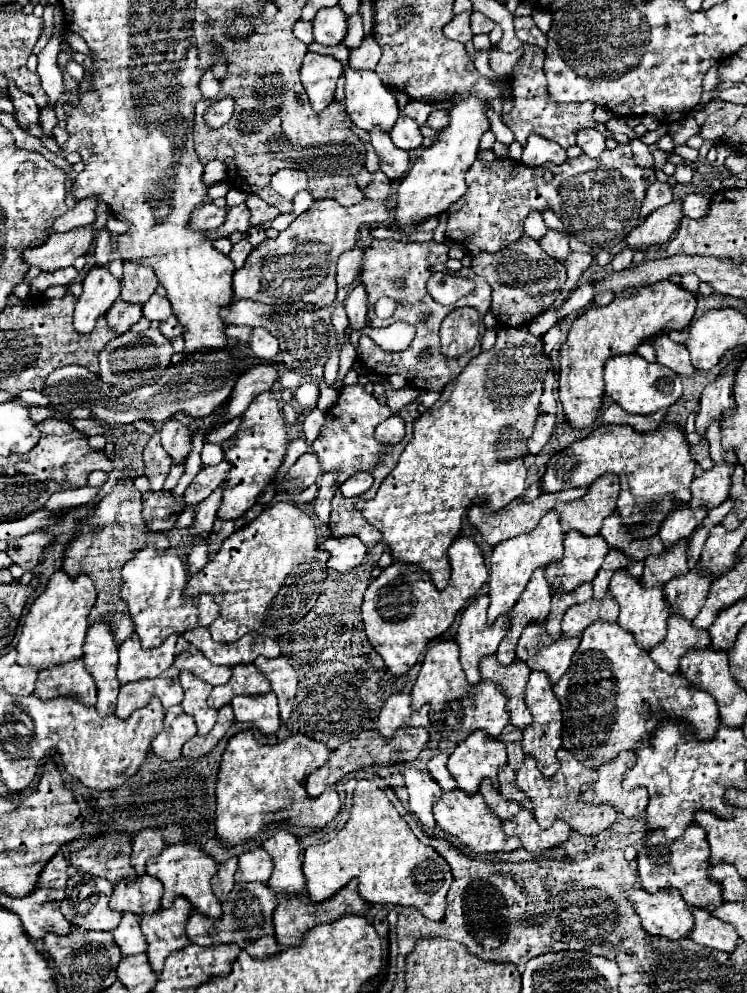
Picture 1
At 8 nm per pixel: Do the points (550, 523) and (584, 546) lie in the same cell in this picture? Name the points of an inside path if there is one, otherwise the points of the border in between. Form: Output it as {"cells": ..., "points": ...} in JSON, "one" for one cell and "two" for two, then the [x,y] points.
{"cells":"two","points":[[545,568],[548,566],[549,562],[557,561],[562,558],[565,534]]}

